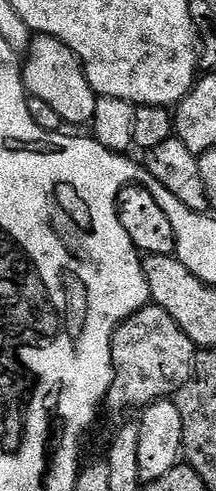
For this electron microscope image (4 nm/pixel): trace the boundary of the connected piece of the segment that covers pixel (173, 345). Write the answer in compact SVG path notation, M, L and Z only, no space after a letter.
M148 303L140 312L134 312L115 329L111 349L115 377L107 391L105 404L115 412L127 412L130 408L142 410L159 400L174 397L191 376L197 355L189 334L185 334L185 330L181 330L165 310L153 303Z

